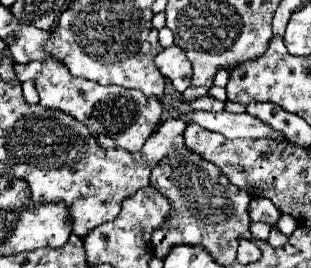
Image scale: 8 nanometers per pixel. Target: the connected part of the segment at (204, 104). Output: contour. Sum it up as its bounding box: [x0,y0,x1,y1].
[191,97,225,111]

